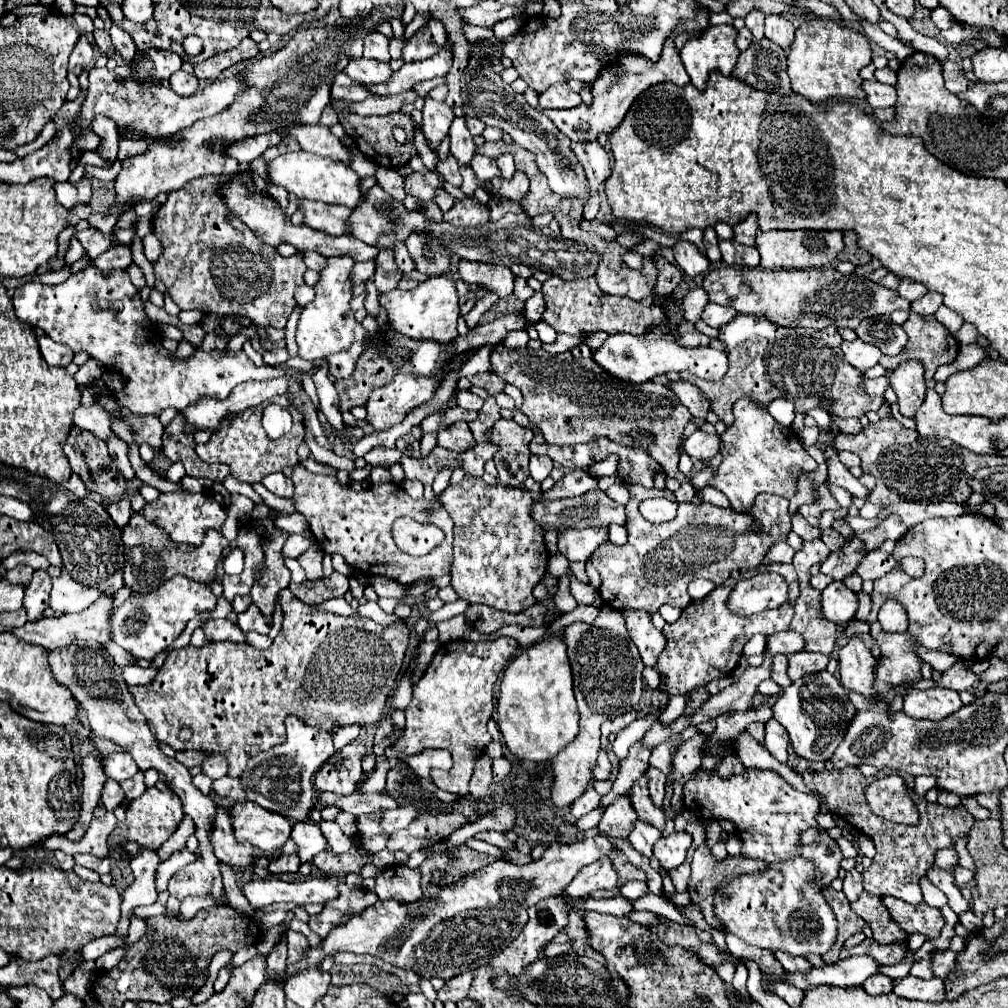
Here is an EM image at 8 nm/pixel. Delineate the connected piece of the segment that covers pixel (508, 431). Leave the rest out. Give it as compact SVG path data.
M497 420L491 430L491 444L499 450L493 456L493 462L499 472L501 484L521 486L529 476L529 442L533 432L529 428L519 426L515 420Z

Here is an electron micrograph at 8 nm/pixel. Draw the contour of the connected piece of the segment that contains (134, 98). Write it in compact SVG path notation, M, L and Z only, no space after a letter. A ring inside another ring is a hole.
M117 66L115 70L107 68L91 68L89 70L89 92L81 108L81 124L91 124L93 116L103 114L109 116L121 124L129 124L133 132L145 132L145 136L173 136L181 130L185 130L189 124L215 116L229 108L239 92L243 92L249 84L245 84L243 76L229 76L229 78L217 78L211 84L199 88L193 96L177 96L175 92L169 92L169 88L163 88L159 84L151 84L145 88L143 84L135 82L131 78L129 66Z

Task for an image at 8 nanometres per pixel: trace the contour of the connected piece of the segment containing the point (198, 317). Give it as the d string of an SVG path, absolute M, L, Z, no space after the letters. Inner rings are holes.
M198 310L181 311L178 315L181 324L200 323L206 314Z

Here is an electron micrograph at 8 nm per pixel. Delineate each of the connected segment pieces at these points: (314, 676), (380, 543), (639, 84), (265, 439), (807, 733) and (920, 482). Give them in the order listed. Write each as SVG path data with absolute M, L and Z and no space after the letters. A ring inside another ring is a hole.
M289 588L279 592L277 602L283 612L283 622L269 650L257 650L245 642L209 642L203 648L189 644L167 654L153 682L145 686L129 686L129 692L145 714L149 728L153 728L157 742L169 744L177 752L199 750L213 756L223 754L229 764L227 776L239 778L249 756L253 758L259 752L286 741L283 720L287 714L297 712L299 716L305 716L309 724L317 724L319 728L331 728L329 720L337 720L341 726L355 722L369 726L377 724L387 714L391 692L397 686L397 676L409 644L409 628L403 622L377 626L373 620L363 616L339 616L309 604L305 604L305 612L299 612L299 600L289 592ZM181 728L189 728L193 736L181 740Z
M295 466L293 468L293 484L295 484L295 504L297 510L307 518L309 528L315 541L327 554L341 554L349 566L375 576L385 576L399 584L409 584L419 578L437 578L449 574L453 562L453 520L449 512L441 506L437 498L433 500L413 500L399 484L383 482L371 484L369 488L357 492L349 484L341 484L337 476L319 476L309 470ZM431 508L433 514L425 510ZM411 516L415 520L429 520L437 528L445 532L445 538L439 546L435 546L427 556L407 556L403 554L391 536L391 526L397 518Z
M675 32L669 38L669 44L665 44L665 52L661 54L661 60L657 64L649 64L649 60L641 58L641 56L621 56L621 60L617 60L617 64L609 64L609 68L605 68L605 72L601 72L601 76L593 82L593 102L591 104L581 104L569 110L547 110L545 116L551 118L551 122L569 138L569 140L597 140L599 132L613 132L621 120L625 118L629 106L635 102L635 98L645 92L647 88L661 84L661 82L673 82L677 86L685 86L689 84L689 76L681 64L679 54L673 48L673 40L675 36L681 32Z
M263 404L257 406L257 408L249 408L249 412L243 412L241 416L233 418L231 424L223 430L217 430L211 434L211 440L207 444L199 444L195 448L197 456L203 460L203 462L209 462L209 464L215 464L215 462L221 462L221 464L227 464L229 470L231 470L231 476L241 480L241 482L261 482L267 474L273 474L273 472L281 472L285 466L295 466L299 462L299 456L297 456L297 446L303 442L303 436L305 436L305 424L303 424L303 416L297 412L294 406L289 408L289 412L292 415L293 426L289 434L285 434L283 438L269 438L267 432L263 430L263 424L261 424L261 414L263 414Z
M817 672L813 676L803 676L793 682L773 704L773 718L787 730L791 738L791 748L797 756L813 762L827 762L837 744L841 744L841 736L845 736L845 728L849 720L853 720L855 706L847 702L847 694L841 684L829 672Z
M881 418L877 424L869 424L863 432L849 436L839 434L839 450L855 452L861 458L861 468L877 478L877 486L869 494L869 502L877 506L895 504L901 500L929 504L929 502L955 502L965 504L971 496L971 478L977 468L983 466L983 458L969 452L951 440L921 438L915 430L907 430L895 418Z

